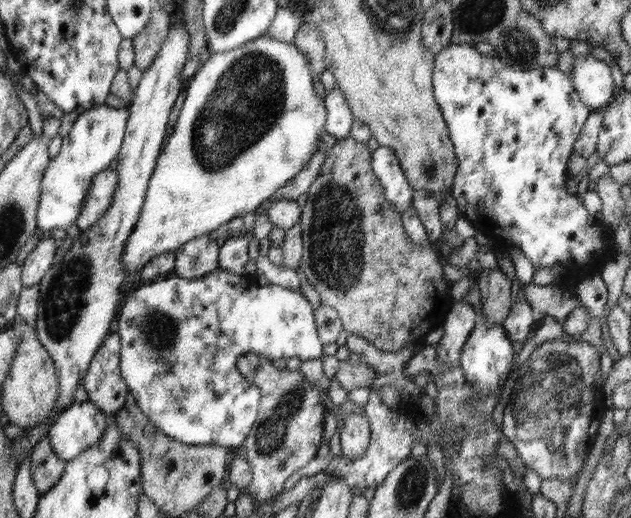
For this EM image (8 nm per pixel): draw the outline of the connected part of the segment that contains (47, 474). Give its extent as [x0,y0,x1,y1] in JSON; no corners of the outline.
[30,437,67,495]

